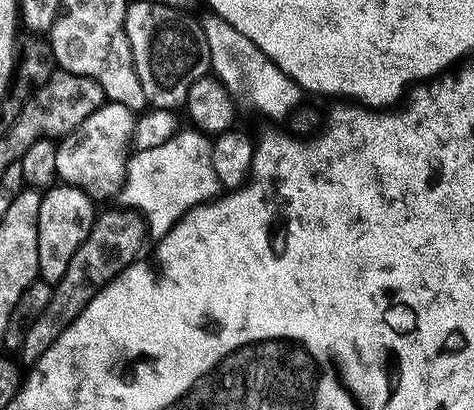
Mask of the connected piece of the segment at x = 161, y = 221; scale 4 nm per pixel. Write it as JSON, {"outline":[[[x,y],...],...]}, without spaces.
{"outline":[[[195,128],[179,131],[172,139],[158,147],[133,152],[128,160],[128,174],[118,197],[127,208],[134,209],[144,218],[146,229],[159,239],[172,230],[196,205],[211,201],[222,186],[215,174],[211,159],[212,141]]]}

